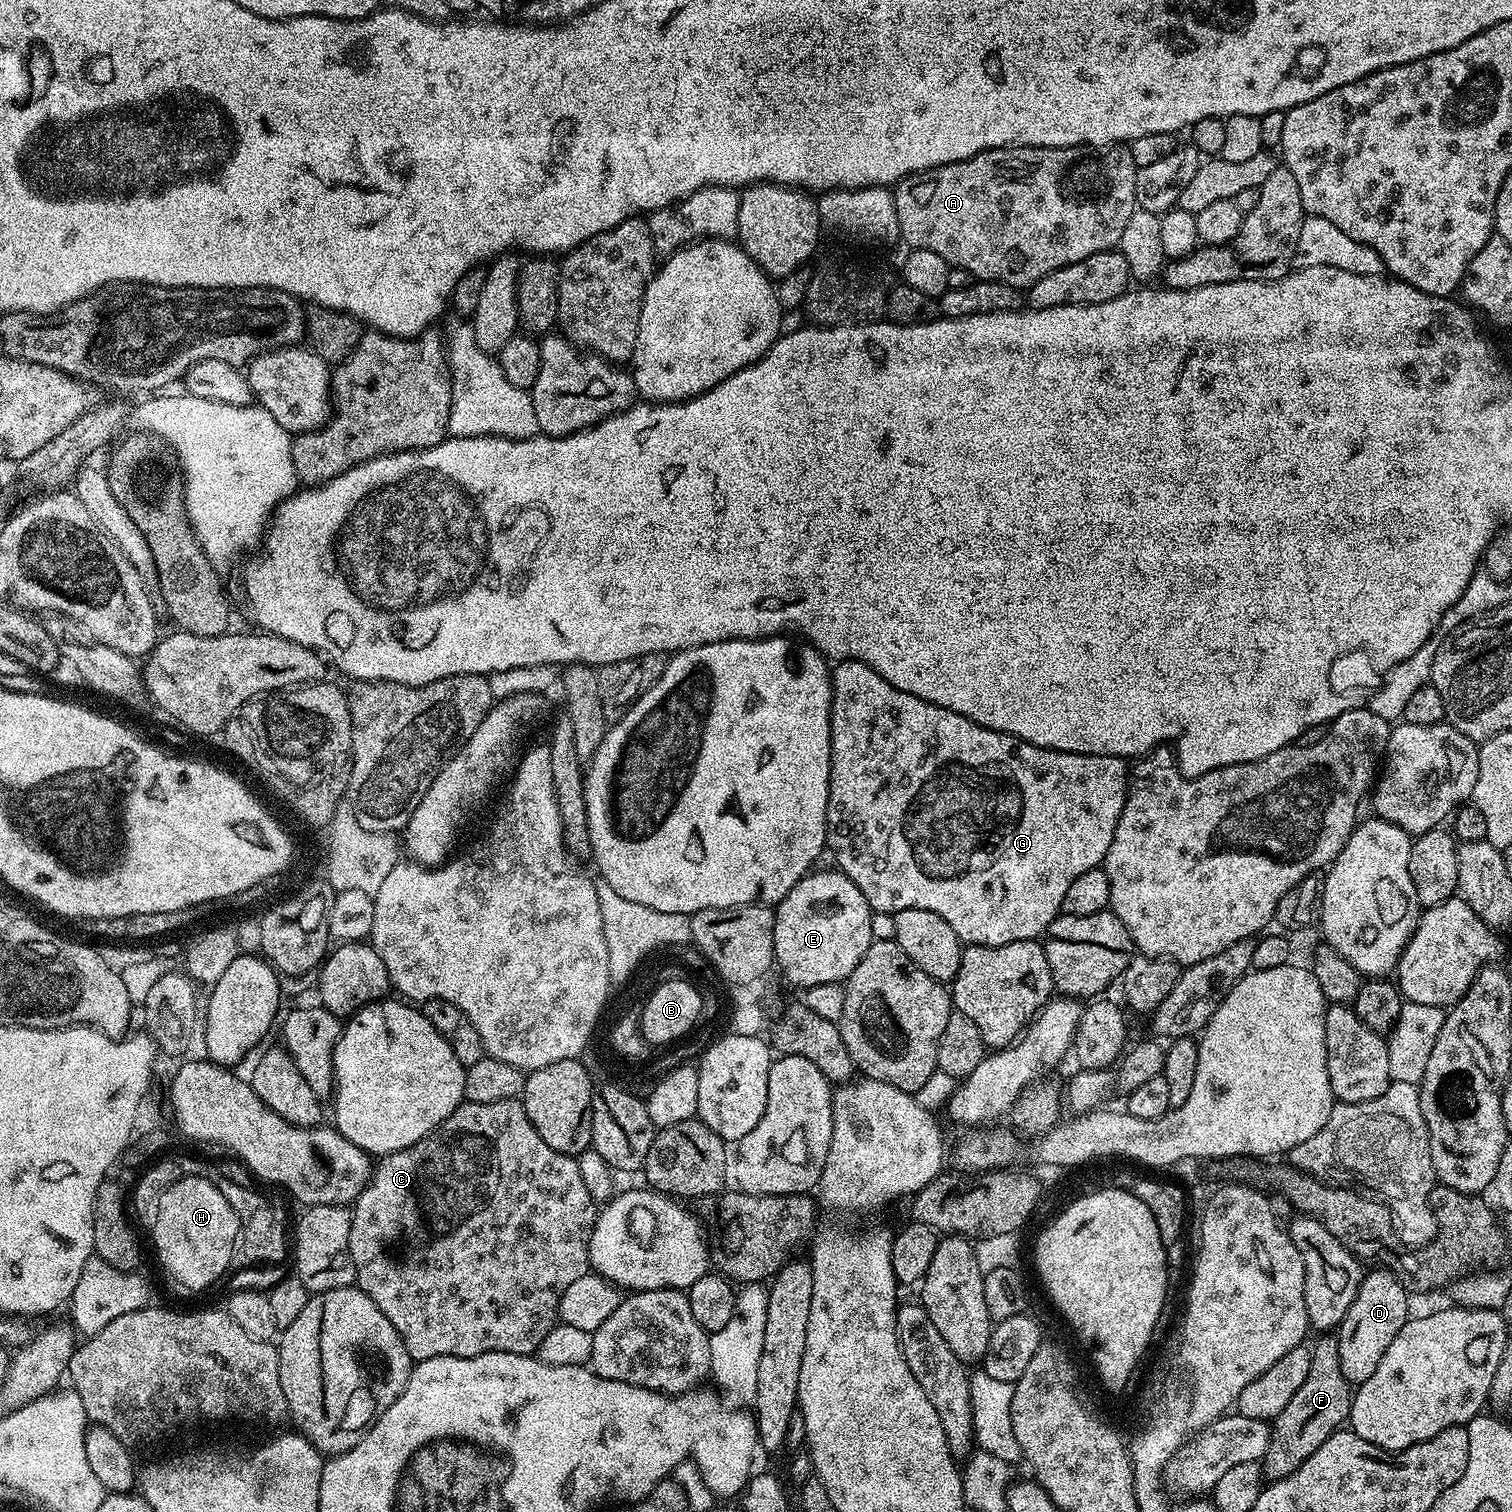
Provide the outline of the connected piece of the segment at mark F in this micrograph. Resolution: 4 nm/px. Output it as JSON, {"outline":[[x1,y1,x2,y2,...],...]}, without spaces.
{"outline":[[1324,1334,1319,1337,1316,1345,1311,1345,1310,1374,1306,1374,1306,1382,1298,1386,1298,1394,1290,1398,1290,1403,1282,1414,1271,1421,1269,1448,1262,1459,1262,1472,1265,1477,1280,1480,1284,1476,1294,1474,1326,1438,1341,1427,1340,1424,1352,1415,1353,1385,1342,1374,1338,1362,1338,1342,1336,1336]]}

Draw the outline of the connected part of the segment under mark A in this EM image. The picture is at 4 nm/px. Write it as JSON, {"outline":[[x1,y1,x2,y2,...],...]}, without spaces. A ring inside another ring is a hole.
{"outline":[[1123,143,1079,148,987,148,984,152,953,164,943,164,925,172,915,172,895,185,892,197,894,210,898,214,900,240,908,243,909,249,921,248,934,250,934,254,942,254,947,264,954,268,970,270,975,279,1006,282,1006,286,1027,290,1034,282,1038,282,1038,278,1046,278,1046,274,1062,270,1062,266,1070,266,1070,262,1082,262,1082,258,1090,258,1090,254,1111,252,1119,245,1122,230,1126,230,1126,222,1130,222,1130,214,1138,211,1134,194,1136,169,1131,147]]}

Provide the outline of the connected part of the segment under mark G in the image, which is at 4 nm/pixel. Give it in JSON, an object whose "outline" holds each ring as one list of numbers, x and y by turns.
{"outline":[[841,660,835,667,836,669,833,667,830,672,832,677,832,705,830,706,832,757,830,758,827,843,827,847,830,849,830,856,832,852,833,858,836,859,835,867,839,871,846,873,854,882,854,886,858,886,858,890,862,890,862,894,866,898,866,902,872,907,873,913,895,914,902,910,910,910,911,908,930,910,934,914,938,914,938,918,950,922,950,930,954,930,954,934,958,934,958,938,965,945,985,944,986,946,1002,946,1003,944,1018,942,1019,940,1036,940,1037,938,1043,937,1048,931,1050,922,1061,915,1060,907,1062,906,1062,898,1066,898,1066,890,1070,890,1070,884,1074,882,1074,878,1078,878,1078,874,1086,874,1086,870,1099,868,1104,863,1104,859,1110,850,1110,844,1114,838,1114,830,1118,826,1118,820,1128,797,1128,789,1130,787,1130,775,1128,776,1129,761,1119,756,1091,756,1090,754,1059,752,1058,750,1050,750,1042,746,1034,746,1017,736,1011,736,1005,732,999,732,993,728,982,726,978,722,971,720,969,716,963,716,954,710,946,710,942,706,934,706,914,694,906,694,906,690,898,690,894,686,890,686,890,682,886,682,886,678,882,678,873,668,857,660]]}

